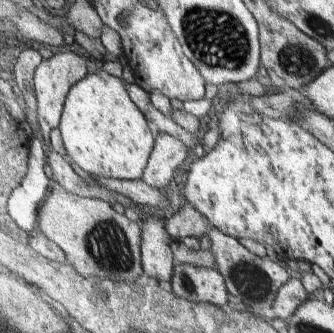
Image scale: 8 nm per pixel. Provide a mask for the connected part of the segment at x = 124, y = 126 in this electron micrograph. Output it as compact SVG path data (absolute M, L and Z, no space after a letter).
M121 53L117 56L122 69L120 77L112 76L102 68L85 76L75 84L67 96L63 119L59 130L66 157L81 167L84 171L98 178L116 178L120 180L138 180L144 176L148 166L150 155L156 146L155 133L146 116L140 112L140 108L132 102L124 85L135 82L133 71L127 64L127 59Z

